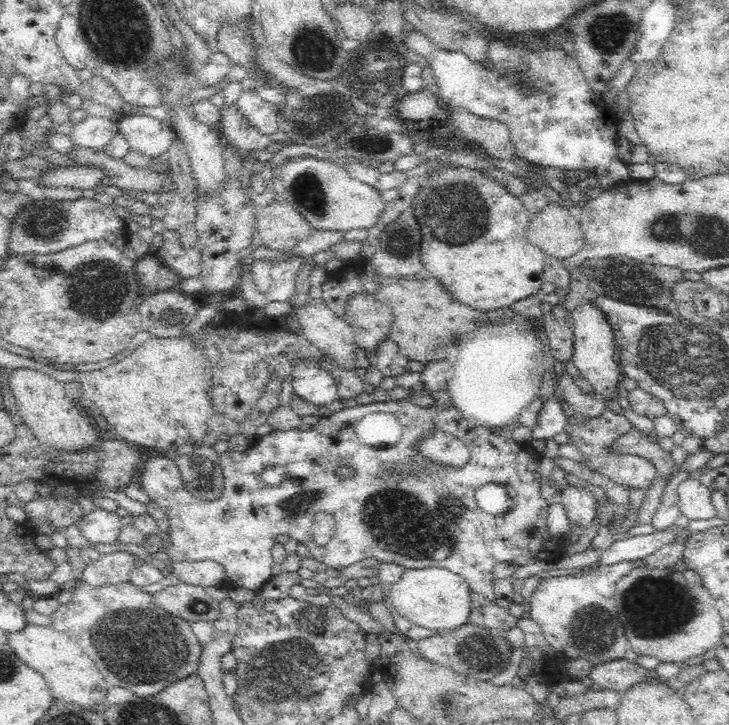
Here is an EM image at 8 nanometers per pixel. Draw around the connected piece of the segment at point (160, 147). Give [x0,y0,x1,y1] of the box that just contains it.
[120,115,176,157]

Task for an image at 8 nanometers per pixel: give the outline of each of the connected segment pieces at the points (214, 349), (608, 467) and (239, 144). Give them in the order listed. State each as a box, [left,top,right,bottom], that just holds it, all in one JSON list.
[[197,307,366,424],[564,408,657,492],[219,101,272,157]]

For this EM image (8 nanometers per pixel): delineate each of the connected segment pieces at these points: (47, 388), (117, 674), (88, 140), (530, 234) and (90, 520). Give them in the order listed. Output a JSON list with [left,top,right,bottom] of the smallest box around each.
[[9,368,102,452],[49,581,203,698],[69,115,116,151],[525,202,584,260],[78,507,124,547]]

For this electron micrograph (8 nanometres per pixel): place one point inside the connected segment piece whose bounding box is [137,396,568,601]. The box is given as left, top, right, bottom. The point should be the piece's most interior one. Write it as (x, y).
(401, 508)

